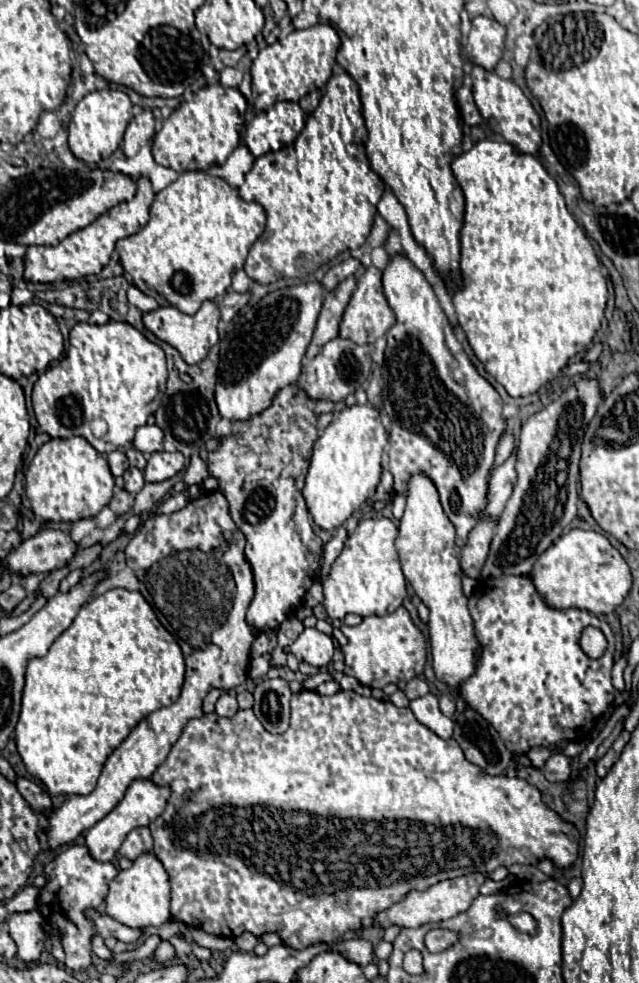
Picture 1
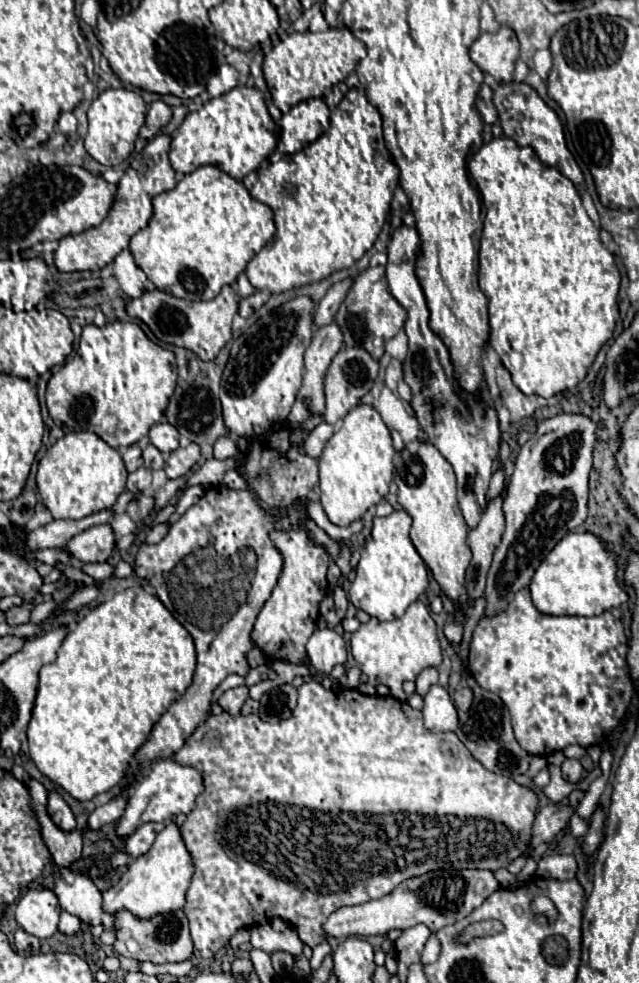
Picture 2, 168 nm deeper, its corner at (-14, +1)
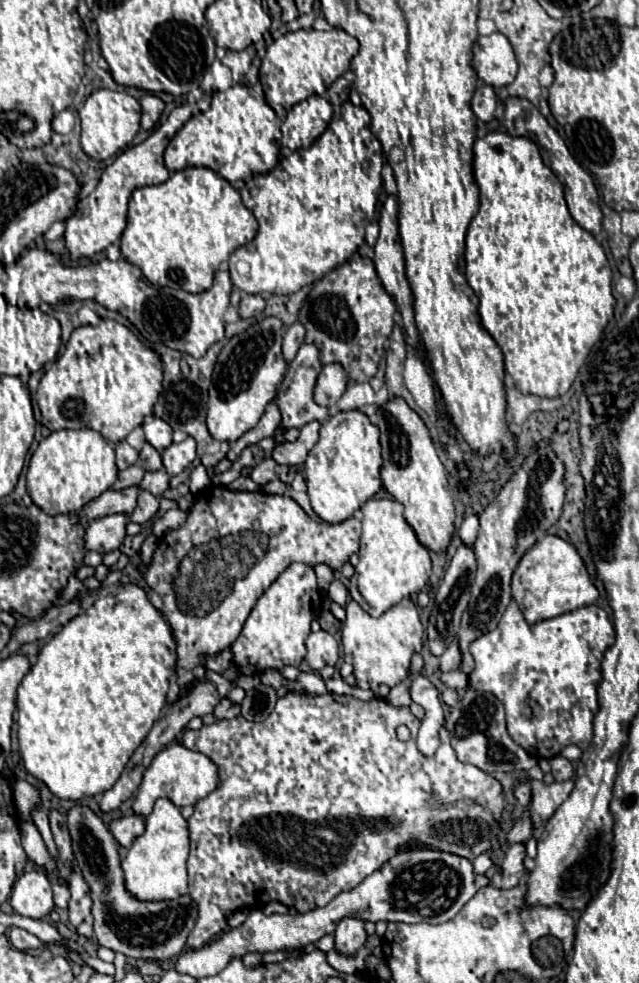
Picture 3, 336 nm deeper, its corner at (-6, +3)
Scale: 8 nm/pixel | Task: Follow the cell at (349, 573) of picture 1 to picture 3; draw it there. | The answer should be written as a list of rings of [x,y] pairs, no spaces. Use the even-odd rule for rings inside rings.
[[[369,500],[361,508],[363,534],[359,564],[351,578],[351,598],[371,616],[381,616],[387,608],[413,592],[425,588],[431,574],[429,550],[419,542],[413,528],[403,518],[403,506],[397,500]]]

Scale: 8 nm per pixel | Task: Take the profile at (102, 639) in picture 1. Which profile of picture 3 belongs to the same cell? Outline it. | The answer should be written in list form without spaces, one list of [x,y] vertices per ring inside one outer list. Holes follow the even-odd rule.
[[[119,584],[119,586],[111,586],[109,590],[101,592],[97,596],[97,600],[83,610],[79,616],[75,616],[69,624],[65,624],[61,628],[61,632],[57,636],[51,638],[49,644],[45,644],[39,650],[37,662],[31,666],[31,670],[27,672],[27,676],[23,678],[19,690],[17,690],[17,715],[16,723],[17,740],[19,740],[19,750],[21,750],[21,758],[25,764],[25,770],[29,774],[33,774],[35,778],[39,778],[41,782],[47,784],[47,788],[63,798],[63,800],[83,800],[87,796],[95,796],[101,794],[105,790],[109,790],[117,778],[121,776],[127,760],[131,758],[131,754],[135,752],[135,748],[145,740],[145,736],[149,734],[151,726],[155,724],[155,720],[161,716],[163,706],[167,704],[167,692],[169,692],[169,678],[175,670],[175,640],[171,634],[171,628],[167,624],[167,620],[161,616],[159,610],[153,608],[153,604],[149,602],[147,594],[135,586],[135,584]]]

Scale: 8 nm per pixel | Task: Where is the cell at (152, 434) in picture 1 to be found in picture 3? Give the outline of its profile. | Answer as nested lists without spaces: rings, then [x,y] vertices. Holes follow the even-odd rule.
[[[147,418],[143,422],[143,430],[145,430],[145,436],[147,436],[147,442],[157,448],[159,452],[165,450],[169,444],[171,444],[171,436],[173,436],[173,430],[171,426],[161,420],[161,418]]]

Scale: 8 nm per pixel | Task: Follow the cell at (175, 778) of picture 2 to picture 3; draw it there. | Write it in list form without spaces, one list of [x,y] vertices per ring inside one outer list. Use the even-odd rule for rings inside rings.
[[[173,742],[167,748],[163,748],[153,758],[153,764],[145,770],[143,782],[135,794],[133,810],[147,816],[157,798],[169,798],[169,800],[173,800],[175,806],[189,806],[189,804],[195,804],[197,800],[205,798],[207,794],[211,794],[217,786],[219,786],[217,764],[209,756],[189,750],[179,742]]]

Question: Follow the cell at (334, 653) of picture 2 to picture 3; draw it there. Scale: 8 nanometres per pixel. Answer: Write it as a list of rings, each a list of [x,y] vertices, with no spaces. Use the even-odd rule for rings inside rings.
[[[313,632],[307,638],[307,656],[305,662],[311,666],[311,670],[321,670],[323,666],[335,666],[337,658],[339,658],[339,644],[337,640],[325,632]]]

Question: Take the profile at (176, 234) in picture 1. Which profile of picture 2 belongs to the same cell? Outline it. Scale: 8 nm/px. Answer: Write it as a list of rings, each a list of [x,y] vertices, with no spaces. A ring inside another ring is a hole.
[[[201,166],[169,192],[159,194],[153,200],[153,218],[147,228],[139,230],[129,244],[129,250],[137,266],[147,274],[147,278],[167,294],[183,300],[211,300],[227,284],[233,284],[237,276],[247,268],[251,258],[273,238],[275,222],[273,210],[251,198],[241,180],[231,178],[215,166]]]

